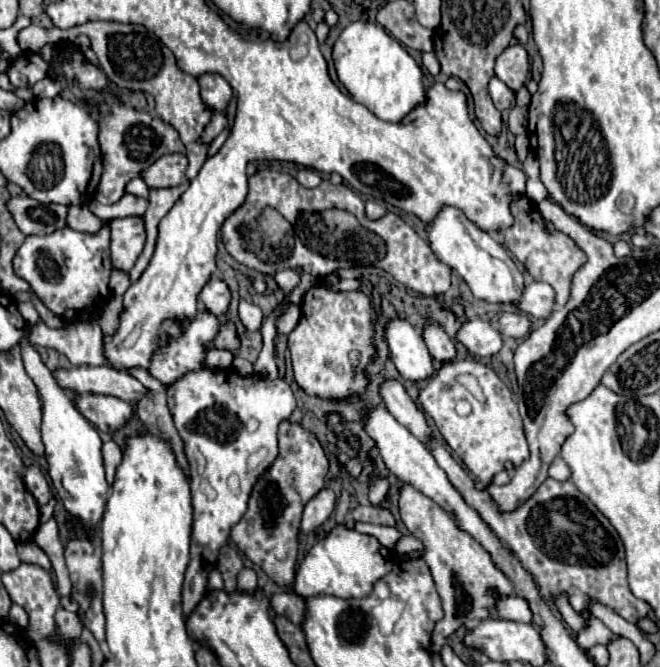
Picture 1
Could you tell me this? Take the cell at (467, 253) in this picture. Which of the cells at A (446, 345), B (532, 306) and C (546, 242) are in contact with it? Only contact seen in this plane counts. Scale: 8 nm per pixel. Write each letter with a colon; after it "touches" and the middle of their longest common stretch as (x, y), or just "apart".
A: apart
B: touches (520, 295)
C: touches (509, 252)

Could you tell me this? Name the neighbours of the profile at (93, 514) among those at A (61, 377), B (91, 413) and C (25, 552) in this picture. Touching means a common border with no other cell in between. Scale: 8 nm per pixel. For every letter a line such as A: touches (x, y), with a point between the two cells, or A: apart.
A: touches (57, 382)
B: touches (85, 417)
C: apart

